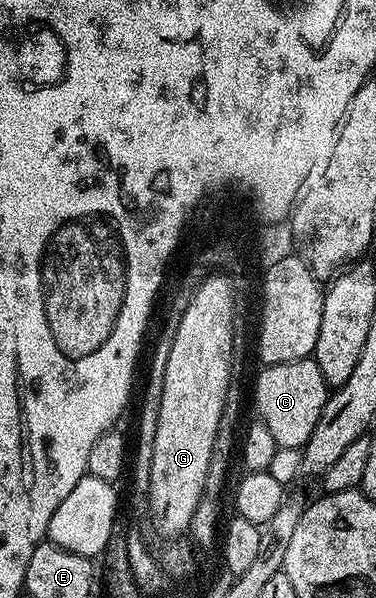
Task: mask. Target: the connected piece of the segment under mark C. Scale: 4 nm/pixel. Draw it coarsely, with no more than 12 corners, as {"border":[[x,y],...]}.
{"border":[[315,359],[260,367],[258,419],[302,449],[329,395]]}

